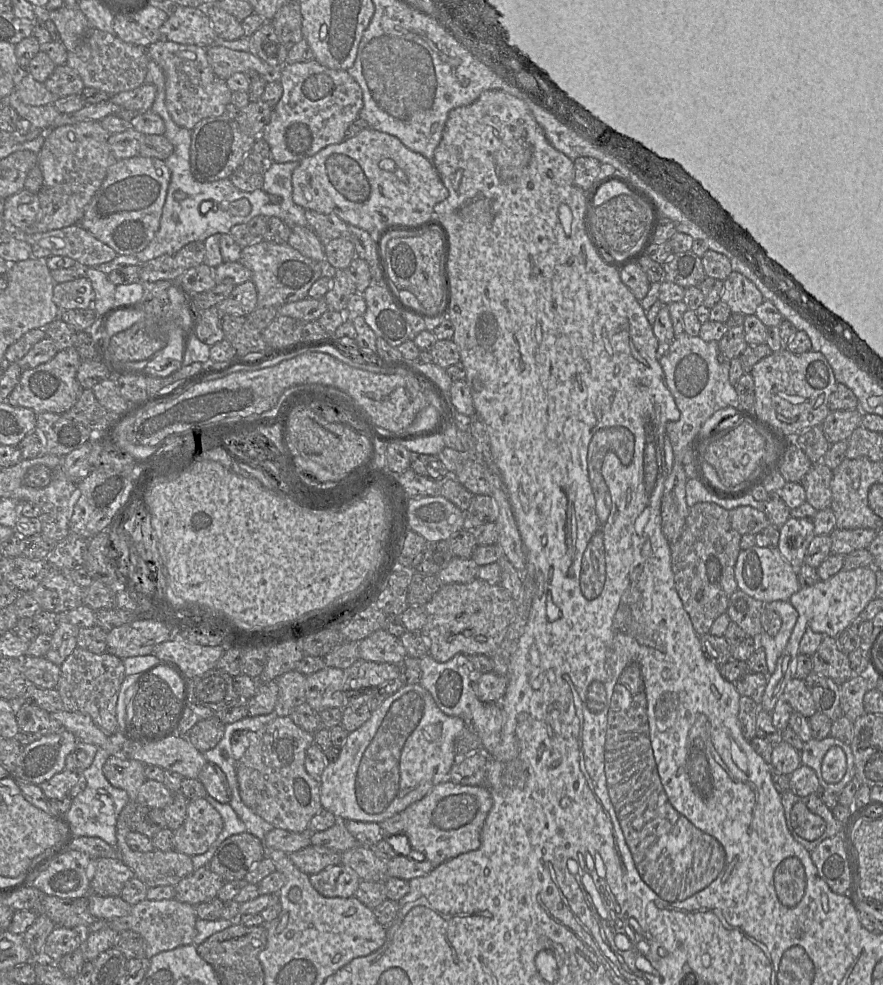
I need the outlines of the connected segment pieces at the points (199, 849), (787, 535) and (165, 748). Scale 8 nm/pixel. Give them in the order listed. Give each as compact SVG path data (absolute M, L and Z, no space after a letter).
M206 799L190 800L185 821L173 832L173 850L190 857L203 854L222 829L221 815Z
M790 518L779 528L777 549L783 558L798 572L807 549L813 540L814 525L811 519Z
M175 731L166 738L145 742L139 749L130 751L128 756L143 764L151 764L180 774L183 778L198 777L207 763L204 754L187 739Z

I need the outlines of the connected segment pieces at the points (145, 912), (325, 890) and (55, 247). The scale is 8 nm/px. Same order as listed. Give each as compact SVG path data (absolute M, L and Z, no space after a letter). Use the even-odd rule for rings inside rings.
M175 898L152 901L144 899L132 905L128 915L119 918L96 920L87 928L87 932L109 927L117 932L132 930L140 934L145 941L145 957L151 959L154 955L173 950L179 946L190 945L196 936L195 906L180 902Z
M336 864L310 875L312 886L325 897L349 898L362 881L357 873L342 864Z
M79 224L44 233L18 233L19 239L32 247L32 258L67 256L82 268L96 267L118 256L110 246L99 241Z

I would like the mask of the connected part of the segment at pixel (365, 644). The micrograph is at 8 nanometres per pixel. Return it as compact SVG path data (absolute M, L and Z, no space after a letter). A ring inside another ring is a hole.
M379 629L359 642L360 659L398 665L406 656L399 637Z

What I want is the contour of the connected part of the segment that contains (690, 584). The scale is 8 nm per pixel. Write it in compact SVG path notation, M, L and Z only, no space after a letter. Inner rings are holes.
M700 502L689 513L678 541L671 548L671 568L677 593L699 636L710 634L714 621L726 613L731 595L738 589L735 565L741 551L741 535L732 528L729 511L712 502Z

